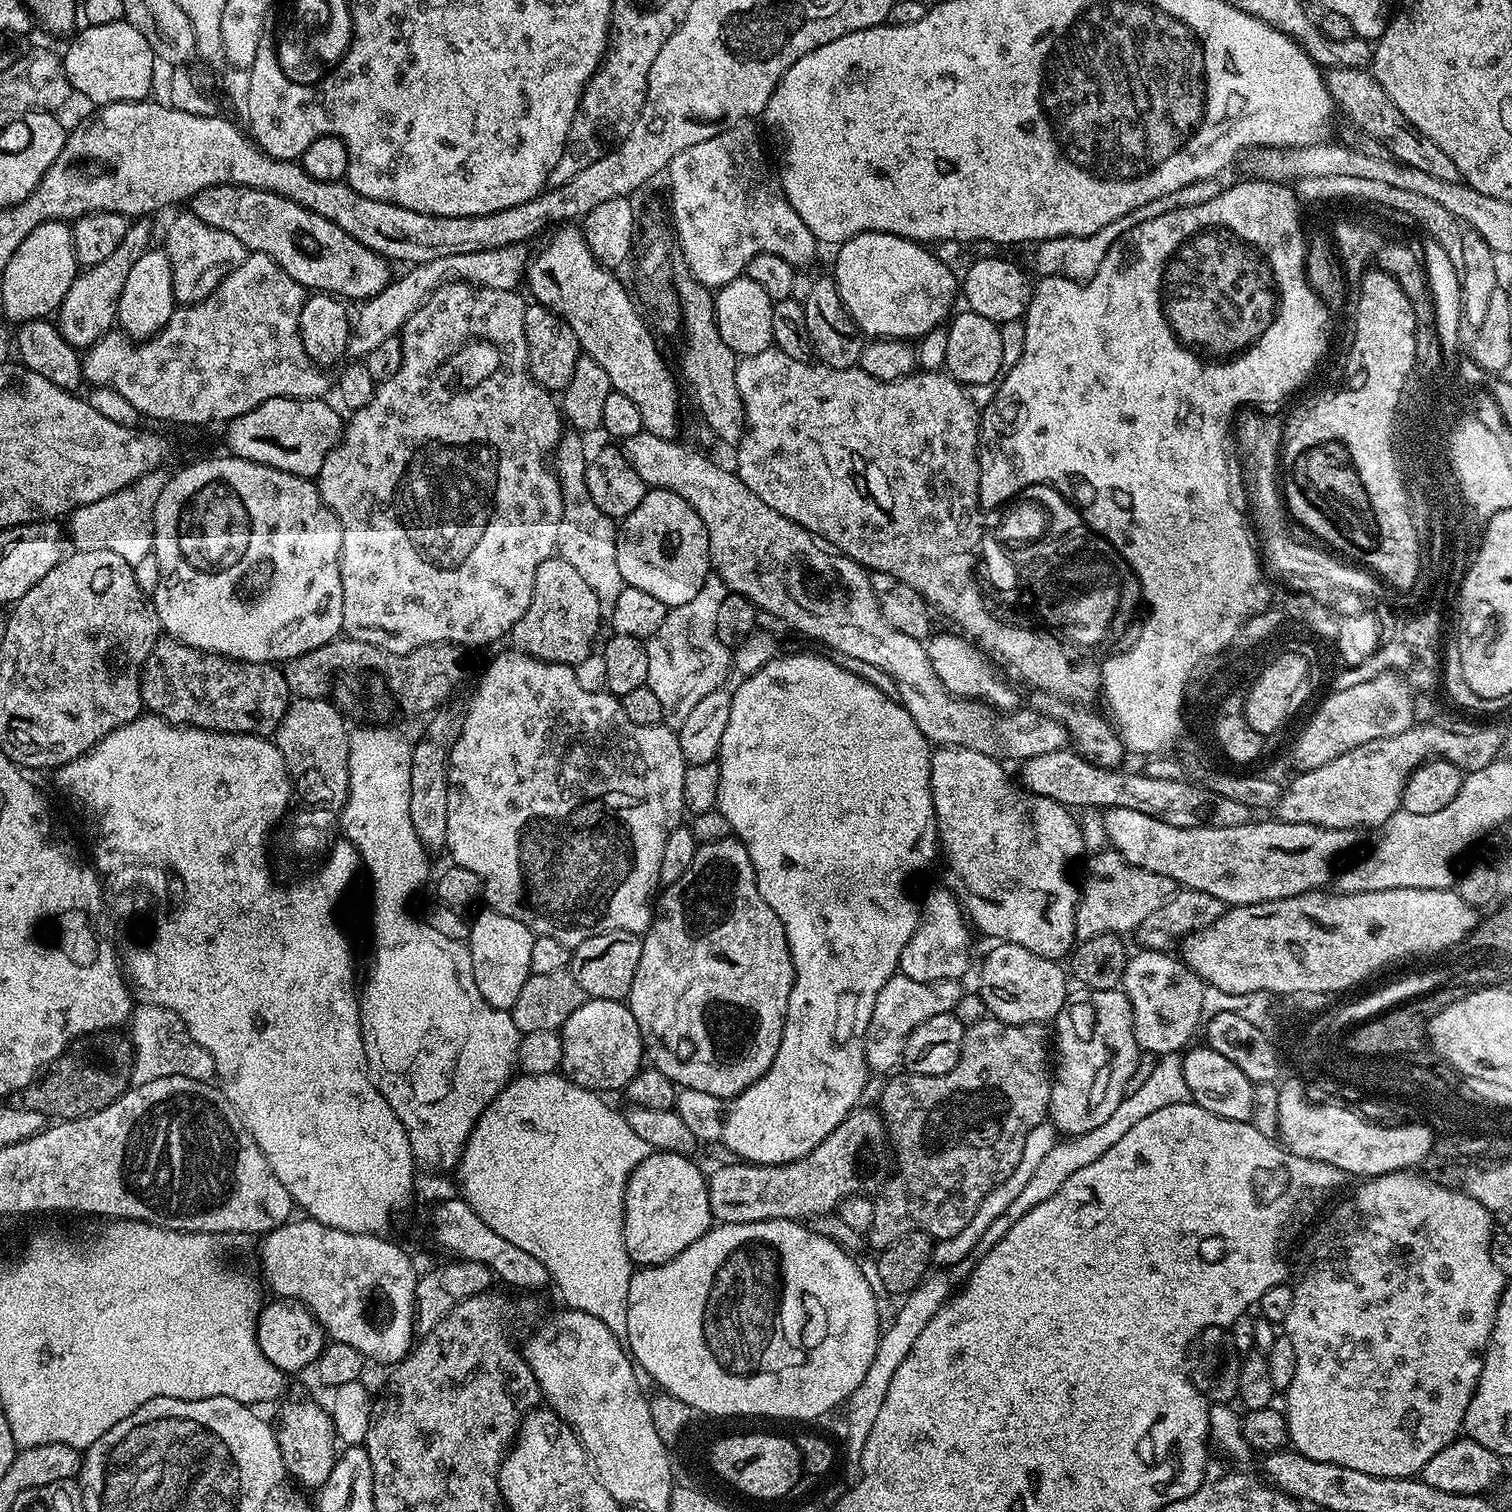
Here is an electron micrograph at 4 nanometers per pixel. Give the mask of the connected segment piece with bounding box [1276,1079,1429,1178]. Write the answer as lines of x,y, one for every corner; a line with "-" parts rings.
1286,1080
1276,1093
1276,1131
1279,1143
1298,1158
1333,1164
1349,1177
1360,1176
1356,1178
1412,1170
1422,1164
1420,1156
1427,1152
1429,1143
1424,1128
1372,1127
1352,1116
1343,1103
1312,1103
1303,1083

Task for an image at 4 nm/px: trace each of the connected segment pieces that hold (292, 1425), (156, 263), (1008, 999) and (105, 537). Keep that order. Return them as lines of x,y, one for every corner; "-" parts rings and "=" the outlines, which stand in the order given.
296,1400
285,1406
284,1413
280,1416
280,1428
278,1424
275,1433
289,1477
297,1485
305,1484
300,1485
305,1489
320,1489
326,1478
330,1478
330,1470
338,1455
338,1437
336,1429
332,1427
329,1409
319,1408
312,1400
=
152,246
130,266
130,275
122,285
122,294
116,307
116,324
119,331
136,342
155,337
170,322
178,305
174,298
172,285
172,263
164,253
163,247
=
997,943
988,952
980,968
978,991
987,1015
1007,1024
1043,1025
1043,1020
1055,1021
1069,1003
1069,977
1054,960
1047,960
1017,944
=
164,470
147,472
142,478
118,490
114,495
98,498
98,502
90,502
73,510
67,521
69,524
66,524
71,547
77,552
111,550
113,554
126,558
130,565
142,562
142,558
153,555
152,515
156,509
158,494
162,494
168,478
169,473

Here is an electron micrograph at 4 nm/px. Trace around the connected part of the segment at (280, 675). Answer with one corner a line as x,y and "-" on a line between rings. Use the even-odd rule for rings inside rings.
161,638
156,641
154,650
150,650
150,658
146,658
140,674
140,693
144,699
144,708
149,713
158,715
164,720
169,720
171,724
191,726
193,728
210,728
218,732
251,732
254,736
263,736
265,738
271,737
275,733
290,705
288,683
283,671
276,664
255,664
249,660
231,660
229,656
220,656
217,652
203,652
194,646
183,644
182,641
175,638

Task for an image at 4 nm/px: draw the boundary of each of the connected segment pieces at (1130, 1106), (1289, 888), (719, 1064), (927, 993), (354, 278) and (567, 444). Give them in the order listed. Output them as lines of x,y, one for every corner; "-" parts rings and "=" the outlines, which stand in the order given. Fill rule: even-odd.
1176,1054
1159,1057
1155,1061
1156,1065
1149,1070
1148,1077
1137,1088
1135,1085
1125,1095
1122,1102
1118,1102
1114,1114
1110,1114
1110,1118
1106,1118
1106,1122
1102,1122
1102,1126
1081,1136
1061,1139
1054,1145
1050,1154
1047,1154
1046,1158
1043,1158
1042,1162
1035,1167
1034,1174
1028,1179
1018,1198
1014,1199
1014,1202
1011,1202
1010,1206
1007,1206
1006,1210
1003,1210
1002,1214
990,1223
986,1232
982,1234
982,1238
978,1239
977,1245
974,1246
970,1255
971,1259
978,1261
983,1258
1004,1237
1006,1230
1010,1230
1010,1226
1014,1226
1014,1222
1018,1222
1018,1218
1022,1218
1022,1214
1026,1214
1030,1210
1034,1210
1034,1206
1046,1202
1046,1198
1053,1196
1062,1186
1062,1182
1066,1182
1066,1178
1070,1178
1070,1174
1075,1174
1078,1170
1082,1170
1082,1166
1090,1166
1090,1162
1102,1158
1102,1154
1106,1154
1106,1150
1110,1150
1110,1146
1114,1142
1118,1142
1118,1138
1127,1134
1141,1118
1150,1118
1150,1114
1154,1114
1154,1110
1162,1110
1162,1106
1185,1103
1189,1099
1189,1095
1186,1078
1182,1078
1180,1061
1181,1057
=
1109,808
1103,813
1104,835
1107,843
1126,862
1142,870
1150,870
1163,876
1165,881
1177,880
1177,885
1193,888
1221,900
1226,906
1261,904
1297,896
1303,892
1320,890
1333,879
1332,863
1339,852
1352,844
1353,833
1347,828
1316,828
1313,824
1288,824
1285,820
1271,818
1261,824
1249,822
1242,826
1225,828
1183,828
1170,826
1170,822
1158,822
1150,814
1138,814
1129,808
=
735,838
701,843
694,854
694,862
690,862
690,870
686,870
663,891
664,897
661,898
660,904
658,900
659,915
653,919
648,931
642,936
642,958
638,958
638,974
634,974
626,1007
634,1014
634,1022
638,1022
640,1037
651,1067
662,1070
662,1074
666,1074
666,1078
670,1078
680,1088
702,1090
702,1094
714,1094
717,1098
737,1096
739,1092
747,1090
755,1080
762,1078
766,1070
770,1070
778,1054
778,1046
782,1042
790,990
796,977
796,967
792,965
784,927
778,914
774,914
774,910
764,901
758,890
756,871
750,862
746,846
=
899,974
890,977
874,1002
874,1014
868,1023
864,1061
869,1069
873,1073
884,1072
883,1074
899,1069
904,1059
904,1043
908,1035
918,1026
922,1026
926,1018
934,1018
934,1014
952,1012
962,995
960,986
960,980
939,980
927,984
914,982
914,978
906,978
=
211,184
210,187
191,198
190,211
192,215
202,218
206,226
214,226
214,230
226,230
226,234
234,234
238,242
248,247
249,253
266,254
275,264
282,266
282,270
286,270
286,274
290,274
290,278
294,278
294,282
301,289
312,288
308,290
315,290
320,294
331,294
345,301
367,302
377,296
394,279
393,265
386,257
379,256
374,250
362,246
362,242
350,238
350,234
346,234
334,222
273,192
243,188
237,184
=
565,431
550,456
550,467
556,473
556,481
562,490
562,522
558,522
556,552
560,559
570,562
570,566
574,566
574,570
578,570
580,577
586,581
586,586
594,590
601,617
608,618
614,610
614,602
618,602
618,594
622,594
626,586
618,570
618,524
594,506
594,498
590,498
590,490
586,490
588,464
586,456
585,460
583,456
584,444
579,439
581,437
575,431

